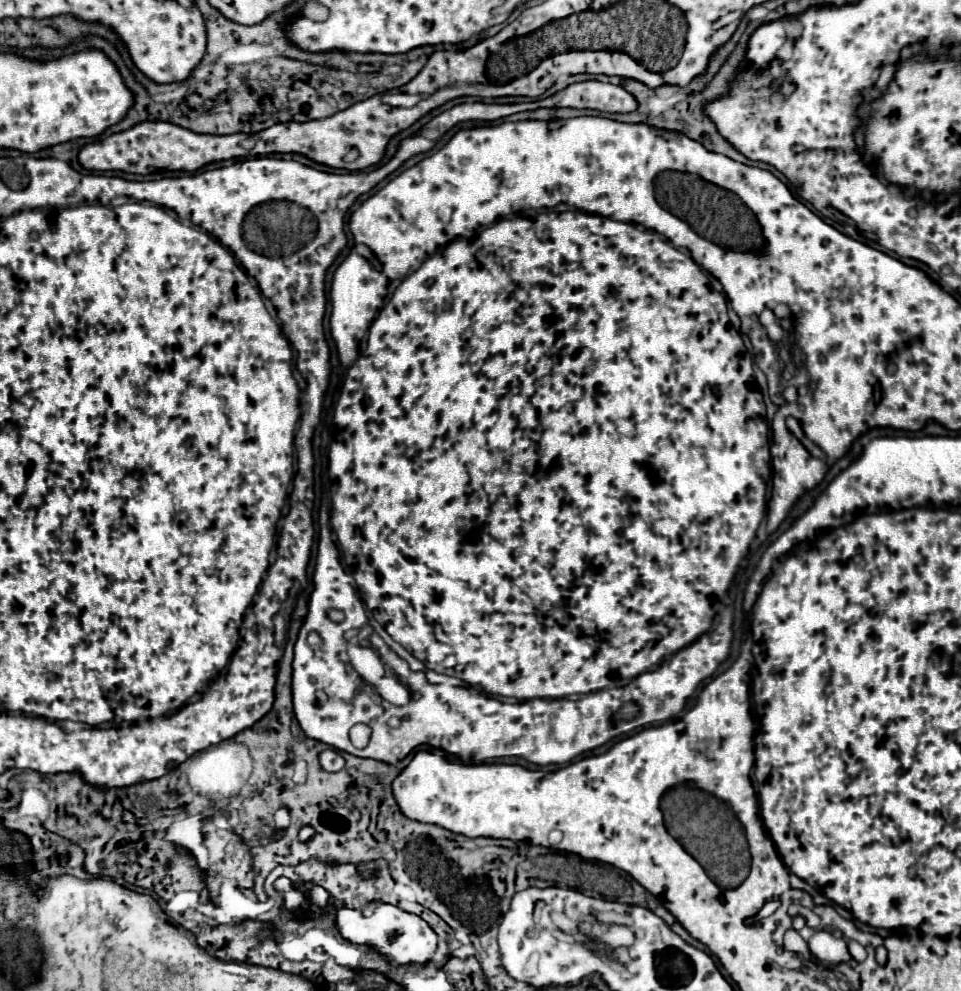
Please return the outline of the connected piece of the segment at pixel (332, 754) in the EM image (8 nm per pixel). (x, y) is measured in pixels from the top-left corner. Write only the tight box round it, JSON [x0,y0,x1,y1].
[319,750,345,772]

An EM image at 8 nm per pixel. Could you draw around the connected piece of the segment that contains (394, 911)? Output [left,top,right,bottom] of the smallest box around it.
[337,904,437,964]

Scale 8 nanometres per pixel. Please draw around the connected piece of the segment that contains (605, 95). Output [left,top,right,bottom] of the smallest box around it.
[539,80,637,112]

